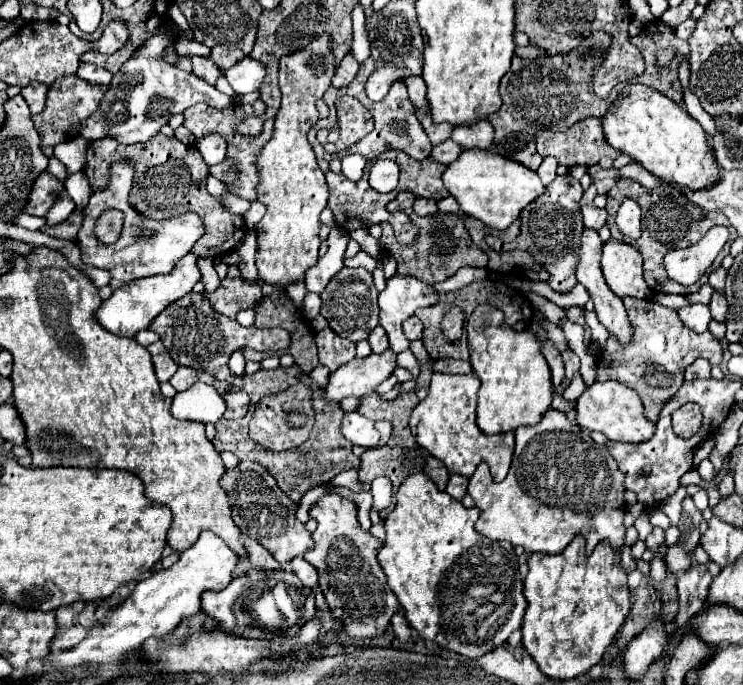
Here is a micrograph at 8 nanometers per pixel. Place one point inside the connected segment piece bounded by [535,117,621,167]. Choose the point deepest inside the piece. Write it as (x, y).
(584, 144)

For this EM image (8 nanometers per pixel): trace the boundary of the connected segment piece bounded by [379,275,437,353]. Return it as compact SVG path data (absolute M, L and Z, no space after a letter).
M393 275L387 281L387 287L379 293L379 325L385 329L389 347L395 353L409 349L409 341L401 331L403 321L409 319L417 309L431 307L435 301L437 293L433 287L425 285L417 277Z

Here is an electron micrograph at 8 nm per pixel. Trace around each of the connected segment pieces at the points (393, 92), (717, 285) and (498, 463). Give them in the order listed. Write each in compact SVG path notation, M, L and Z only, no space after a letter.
M369 57L367 61L361 63L359 73L357 73L357 77L353 79L353 83L351 83L349 87L339 89L339 91L345 93L345 95L353 95L355 99L359 99L359 101L363 103L363 107L373 115L375 129L373 129L369 135L365 135L359 143L355 143L353 147L349 147L349 149L345 149L345 151L341 151L341 153L335 153L335 157L343 159L345 155L359 153L359 155L363 155L365 159L373 161L375 157L379 157L381 153L385 153L385 151L389 151L389 149L399 149L399 151L405 151L407 155L411 155L413 159L421 159L421 161L427 159L433 147L431 147L429 137L425 135L425 131L423 131L419 119L415 117L415 107L413 107L413 103L411 103L411 99L409 99L409 95L407 95L405 83L403 83L403 81L401 81L401 83L393 83L393 87L389 89L389 93L385 95L385 99L379 101L379 103L369 101L369 97L365 95L365 81L367 81L369 73L373 71L373 67L375 67L375 63L373 63L373 59Z
M723 267L715 269L715 271L709 275L709 285L711 285L713 289L717 289L717 291L723 291L723 289L725 289L725 275L727 275L727 271L725 271Z
M433 373L429 395L413 409L409 427L413 429L415 441L419 447L427 449L435 459L443 461L451 475L471 477L479 463L487 463L491 477L495 481L503 481L515 449L513 433L497 433L485 435L475 423L475 405L477 405L479 379L475 373L469 375L445 375Z

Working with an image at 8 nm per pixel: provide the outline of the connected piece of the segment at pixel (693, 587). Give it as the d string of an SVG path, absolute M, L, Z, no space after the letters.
M693 563L687 571L679 573L677 577L679 611L675 615L675 623L679 627L687 625L703 609L709 593L709 585L720 571L721 567L717 567L715 563L709 563L705 567L699 563Z

